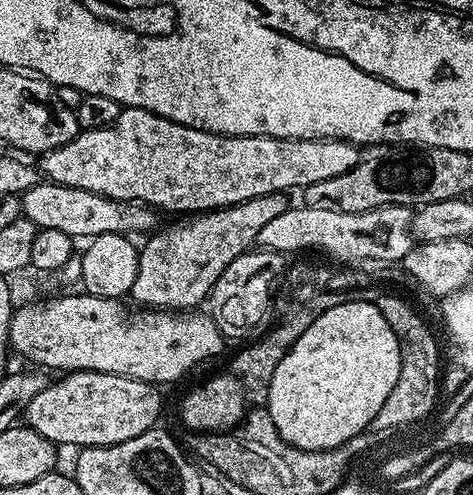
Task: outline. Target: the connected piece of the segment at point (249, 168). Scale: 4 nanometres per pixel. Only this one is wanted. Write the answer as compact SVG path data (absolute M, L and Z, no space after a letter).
M140 107L120 110L117 121L105 129L80 131L78 137L46 152L41 171L50 182L76 187L110 199L145 203L152 209L202 213L232 207L269 193L291 193L294 187L305 189L316 181L349 173L361 158L360 148L344 139L278 139L264 135L218 135L169 121Z

